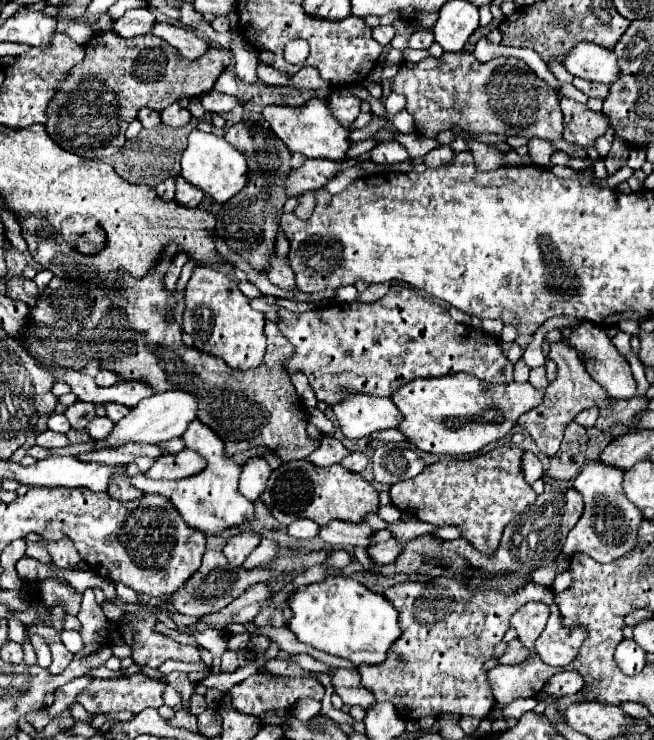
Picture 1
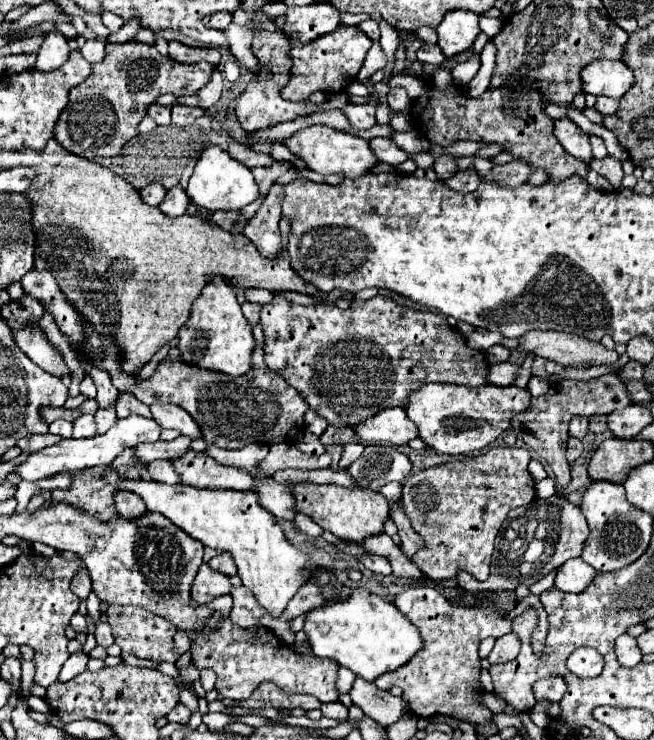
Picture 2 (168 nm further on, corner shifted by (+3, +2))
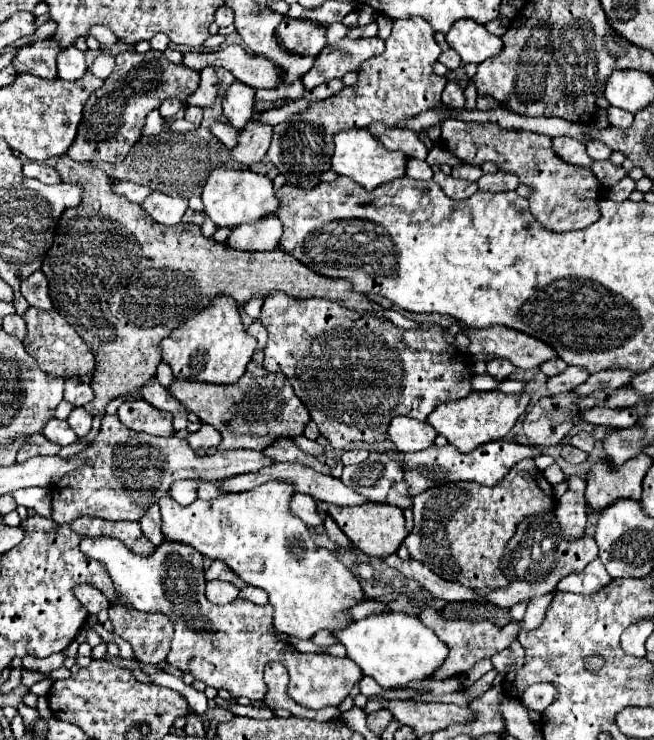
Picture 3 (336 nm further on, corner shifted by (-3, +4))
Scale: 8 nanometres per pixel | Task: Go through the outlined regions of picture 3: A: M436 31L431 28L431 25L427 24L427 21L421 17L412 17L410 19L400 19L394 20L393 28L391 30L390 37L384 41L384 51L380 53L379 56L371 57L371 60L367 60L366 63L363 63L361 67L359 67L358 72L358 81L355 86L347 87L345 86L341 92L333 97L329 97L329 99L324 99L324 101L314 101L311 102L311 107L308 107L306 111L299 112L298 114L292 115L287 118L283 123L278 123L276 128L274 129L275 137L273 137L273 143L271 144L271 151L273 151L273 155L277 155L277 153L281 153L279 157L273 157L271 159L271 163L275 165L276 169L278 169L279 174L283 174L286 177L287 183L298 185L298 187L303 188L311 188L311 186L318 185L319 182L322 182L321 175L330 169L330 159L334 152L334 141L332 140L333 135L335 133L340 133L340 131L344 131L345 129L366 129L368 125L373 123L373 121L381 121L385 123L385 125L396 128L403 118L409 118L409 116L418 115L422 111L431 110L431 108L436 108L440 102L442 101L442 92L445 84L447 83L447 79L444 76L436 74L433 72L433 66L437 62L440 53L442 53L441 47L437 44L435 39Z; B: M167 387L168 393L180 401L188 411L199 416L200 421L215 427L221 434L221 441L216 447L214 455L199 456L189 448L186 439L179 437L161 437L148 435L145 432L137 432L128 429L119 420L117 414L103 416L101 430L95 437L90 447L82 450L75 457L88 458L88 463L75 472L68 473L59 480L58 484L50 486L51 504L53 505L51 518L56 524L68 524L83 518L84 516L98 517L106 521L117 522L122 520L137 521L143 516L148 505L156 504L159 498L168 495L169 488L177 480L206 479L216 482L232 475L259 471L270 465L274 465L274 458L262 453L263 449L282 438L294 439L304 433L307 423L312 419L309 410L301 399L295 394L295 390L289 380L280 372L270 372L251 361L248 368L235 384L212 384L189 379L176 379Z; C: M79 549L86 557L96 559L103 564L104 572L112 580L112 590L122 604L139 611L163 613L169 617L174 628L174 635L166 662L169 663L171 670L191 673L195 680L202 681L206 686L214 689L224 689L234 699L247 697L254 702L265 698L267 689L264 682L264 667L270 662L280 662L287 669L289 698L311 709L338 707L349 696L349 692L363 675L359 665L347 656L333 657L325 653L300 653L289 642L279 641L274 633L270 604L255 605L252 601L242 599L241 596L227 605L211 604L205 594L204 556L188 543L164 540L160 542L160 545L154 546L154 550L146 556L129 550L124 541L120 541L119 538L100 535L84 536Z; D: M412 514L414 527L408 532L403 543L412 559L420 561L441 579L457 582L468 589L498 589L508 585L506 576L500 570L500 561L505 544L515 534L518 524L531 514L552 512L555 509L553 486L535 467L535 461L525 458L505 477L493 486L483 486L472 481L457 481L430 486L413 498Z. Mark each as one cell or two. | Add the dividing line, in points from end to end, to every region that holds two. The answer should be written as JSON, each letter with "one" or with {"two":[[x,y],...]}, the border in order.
{"A":"one","B":{"two":[[217,450],[255,448],[261,451]]},"C":"one","D":"one"}

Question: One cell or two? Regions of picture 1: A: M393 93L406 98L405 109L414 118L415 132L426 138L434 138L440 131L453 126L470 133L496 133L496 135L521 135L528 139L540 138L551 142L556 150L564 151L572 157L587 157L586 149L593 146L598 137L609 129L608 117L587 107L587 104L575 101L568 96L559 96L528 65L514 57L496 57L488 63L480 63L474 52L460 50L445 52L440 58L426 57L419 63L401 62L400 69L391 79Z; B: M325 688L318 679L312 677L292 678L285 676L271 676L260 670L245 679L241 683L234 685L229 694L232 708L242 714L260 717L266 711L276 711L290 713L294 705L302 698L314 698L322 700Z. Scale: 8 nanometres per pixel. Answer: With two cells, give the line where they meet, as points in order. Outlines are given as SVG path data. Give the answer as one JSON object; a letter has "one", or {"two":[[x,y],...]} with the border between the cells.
{"A":{"two":[[561,96],[558,102],[562,114],[561,138],[585,150]]},"B":"one"}

